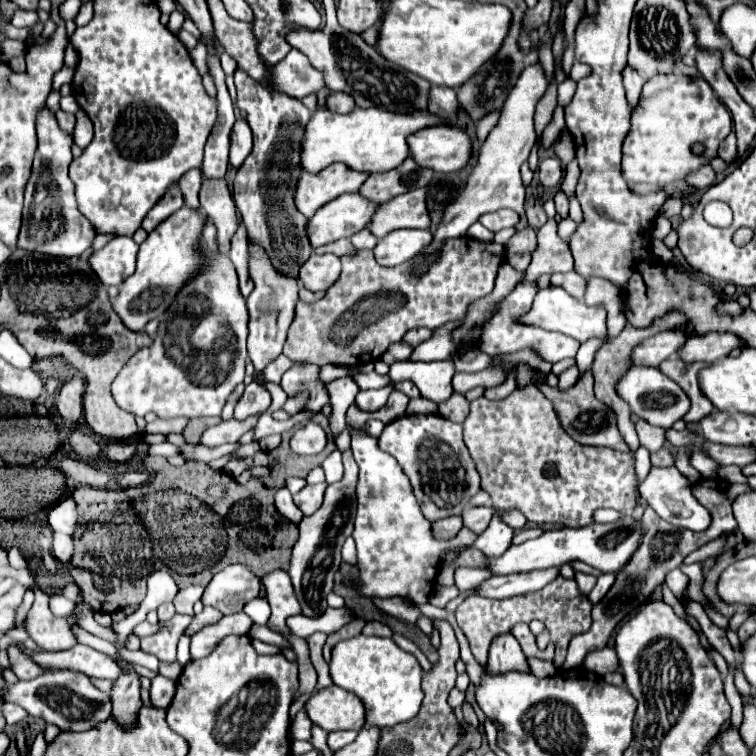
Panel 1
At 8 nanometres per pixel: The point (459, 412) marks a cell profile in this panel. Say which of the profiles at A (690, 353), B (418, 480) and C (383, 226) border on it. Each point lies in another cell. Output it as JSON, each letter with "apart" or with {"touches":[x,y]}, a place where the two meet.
{"A":"apart","B":{"touches":[450,419]},"C":"apart"}

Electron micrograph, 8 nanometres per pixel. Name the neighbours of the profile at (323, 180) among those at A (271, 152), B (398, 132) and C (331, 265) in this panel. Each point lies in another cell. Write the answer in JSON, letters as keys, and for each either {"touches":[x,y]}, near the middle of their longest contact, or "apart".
{"A":{"touches":[294,198]},"B":{"touches":[341,163]},"C":"apart"}

